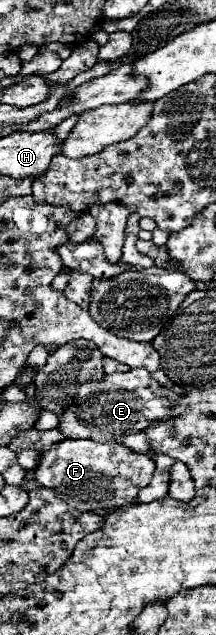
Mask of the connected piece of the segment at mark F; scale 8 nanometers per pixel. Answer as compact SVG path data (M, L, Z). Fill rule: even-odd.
M63 440L57 446L47 448L41 454L39 468L33 472L35 480L53 488L63 502L79 512L95 512L107 516L121 506L137 504L137 494L145 488L155 472L153 458L137 454L117 442L93 442L93 440Z

